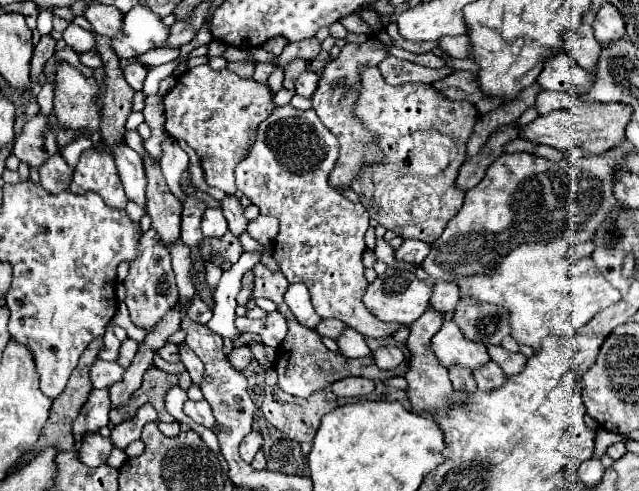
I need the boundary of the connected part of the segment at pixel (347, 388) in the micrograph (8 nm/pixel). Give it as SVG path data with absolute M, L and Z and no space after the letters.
M346 377L332 385L332 391L338 397L364 397L374 391L374 381L364 377Z

